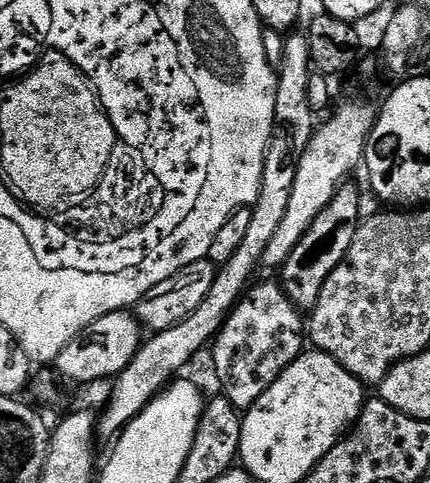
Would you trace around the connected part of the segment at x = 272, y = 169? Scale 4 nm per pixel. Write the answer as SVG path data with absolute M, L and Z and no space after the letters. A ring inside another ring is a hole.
M290 32L285 35L284 60L276 68L278 87L276 88L276 116L274 117L274 135L270 138L270 147L266 150L264 176L260 184L260 196L250 210L248 233L243 243L236 250L232 260L217 267L218 275L200 308L192 312L180 324L167 330L159 330L149 335L142 347L132 356L128 368L120 372L112 380L114 386L110 390L110 399L106 407L96 418L96 438L99 443L113 443L122 429L127 426L137 414L161 394L178 374L202 349L209 347L214 337L220 333L226 318L238 305L242 295L255 281L254 273L262 266L262 257L272 244L280 224L288 212L288 203L292 197L292 184L296 184L296 172L300 168L300 156L304 156L304 148L312 140L316 129L316 115L312 104L308 104L308 80L312 73L312 52L308 48L305 33ZM299 33L299 34L298 34ZM315 121L315 122L314 122Z

